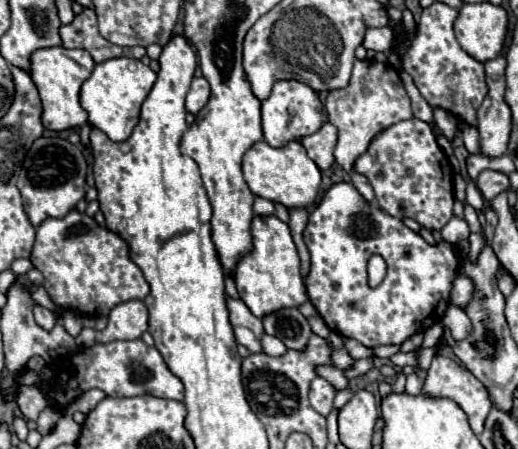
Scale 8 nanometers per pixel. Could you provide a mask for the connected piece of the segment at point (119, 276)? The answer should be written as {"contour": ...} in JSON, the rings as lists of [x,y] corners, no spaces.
{"contour":[[[78,210],[58,220],[44,220],[36,228],[30,262],[44,274],[44,288],[52,302],[74,312],[108,316],[116,304],[144,300],[150,292],[140,268],[130,260],[128,244]]]}

